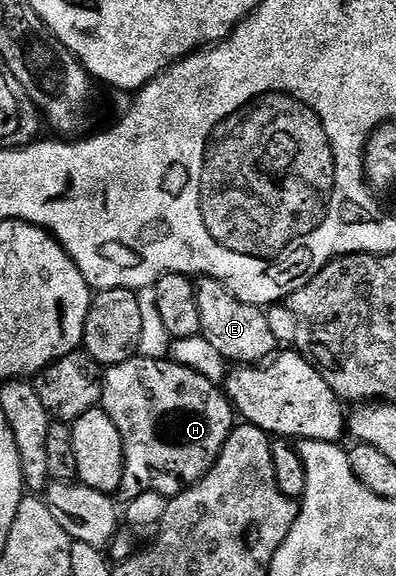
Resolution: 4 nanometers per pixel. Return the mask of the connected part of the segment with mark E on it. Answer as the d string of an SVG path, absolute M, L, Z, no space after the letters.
M210 276L196 284L196 306L200 306L200 334L212 342L215 350L234 366L258 366L269 361L279 351L276 334L268 326L265 311L259 305L240 302L226 291L226 285Z

